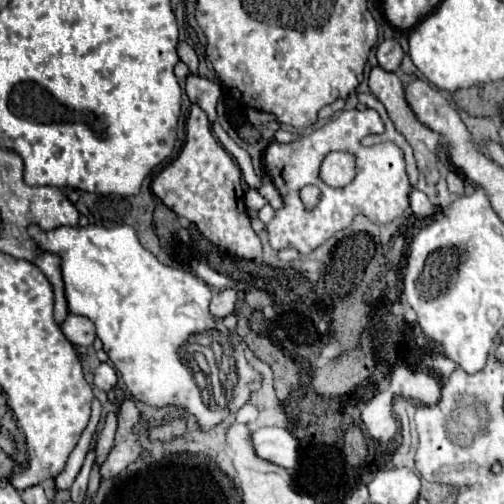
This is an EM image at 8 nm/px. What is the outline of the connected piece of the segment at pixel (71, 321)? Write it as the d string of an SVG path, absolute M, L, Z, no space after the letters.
M70 314L70 316L64 320L64 324L62 324L62 332L64 332L64 336L66 336L72 344L84 346L84 348L92 346L94 338L96 338L96 326L94 326L94 322L88 320L86 316L74 316L74 314Z

